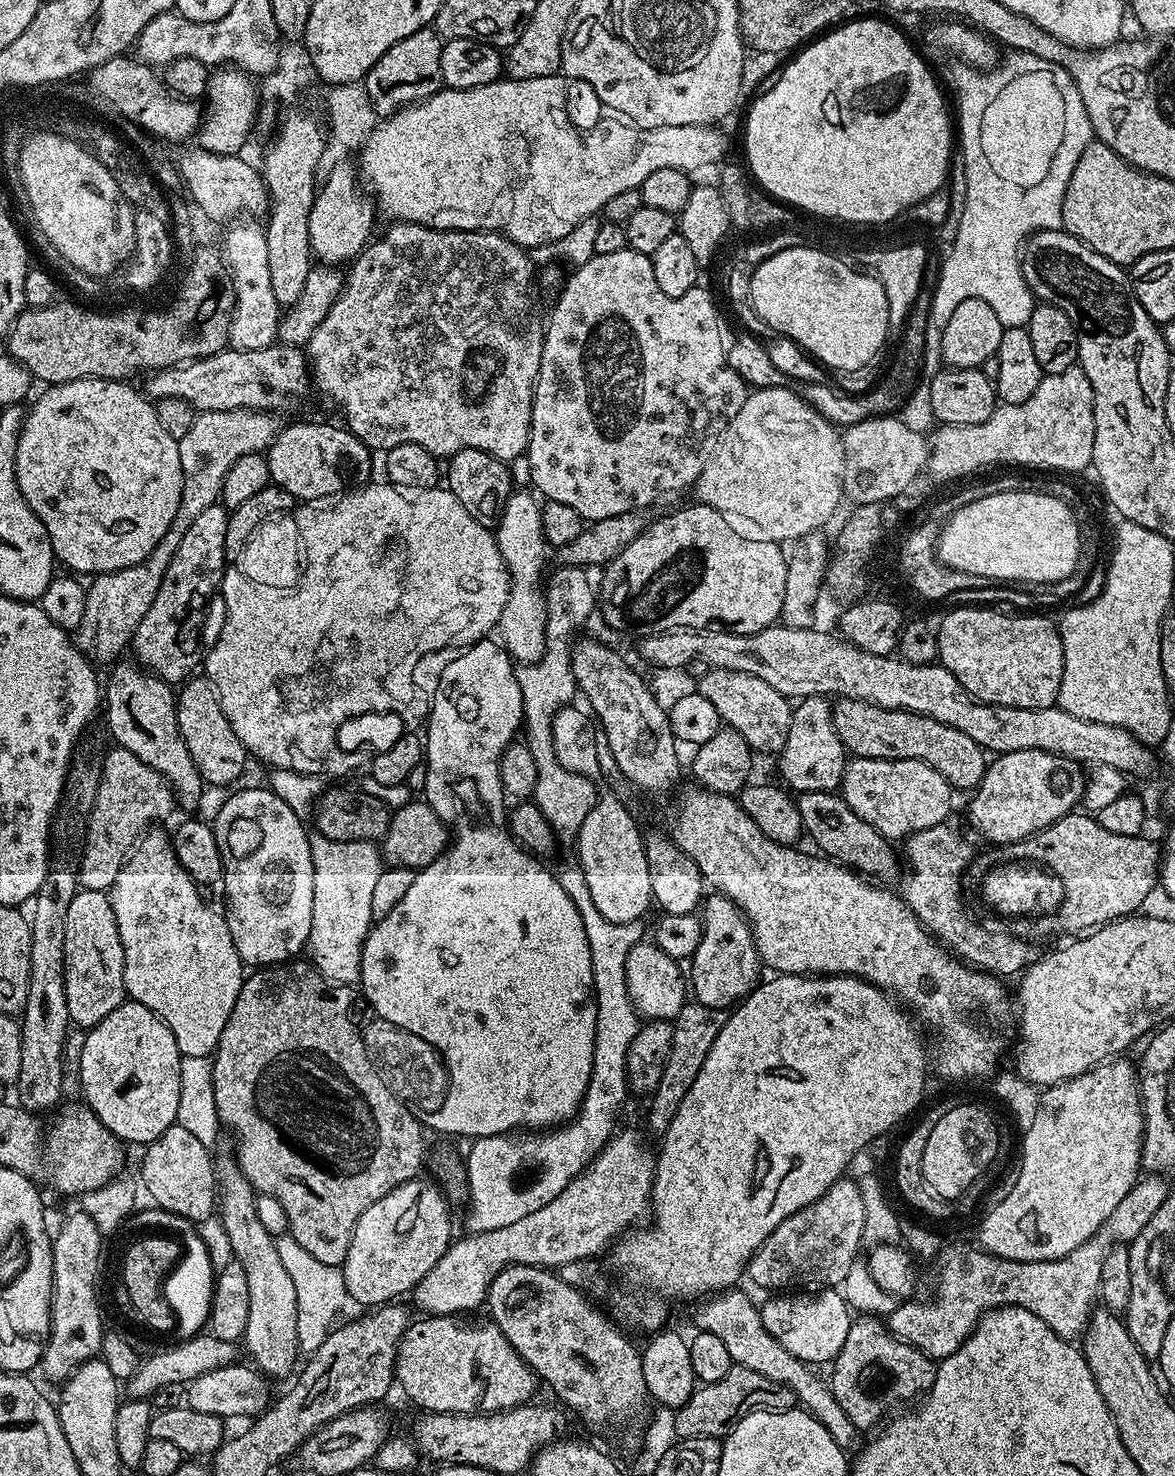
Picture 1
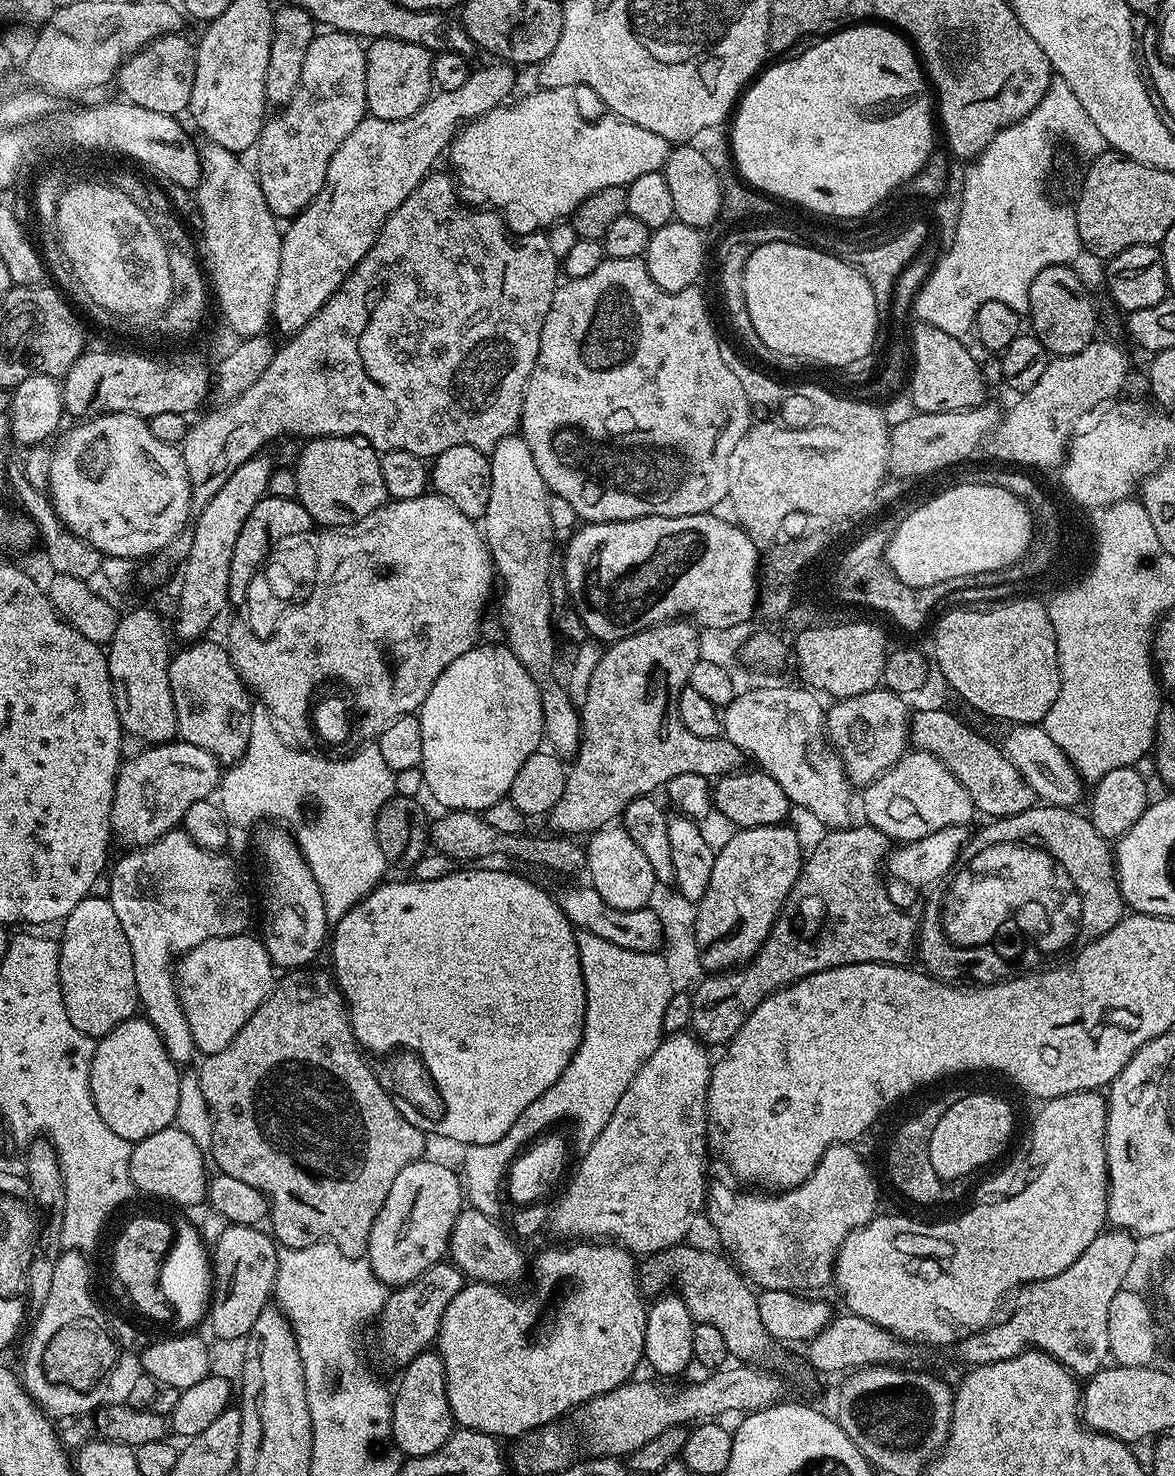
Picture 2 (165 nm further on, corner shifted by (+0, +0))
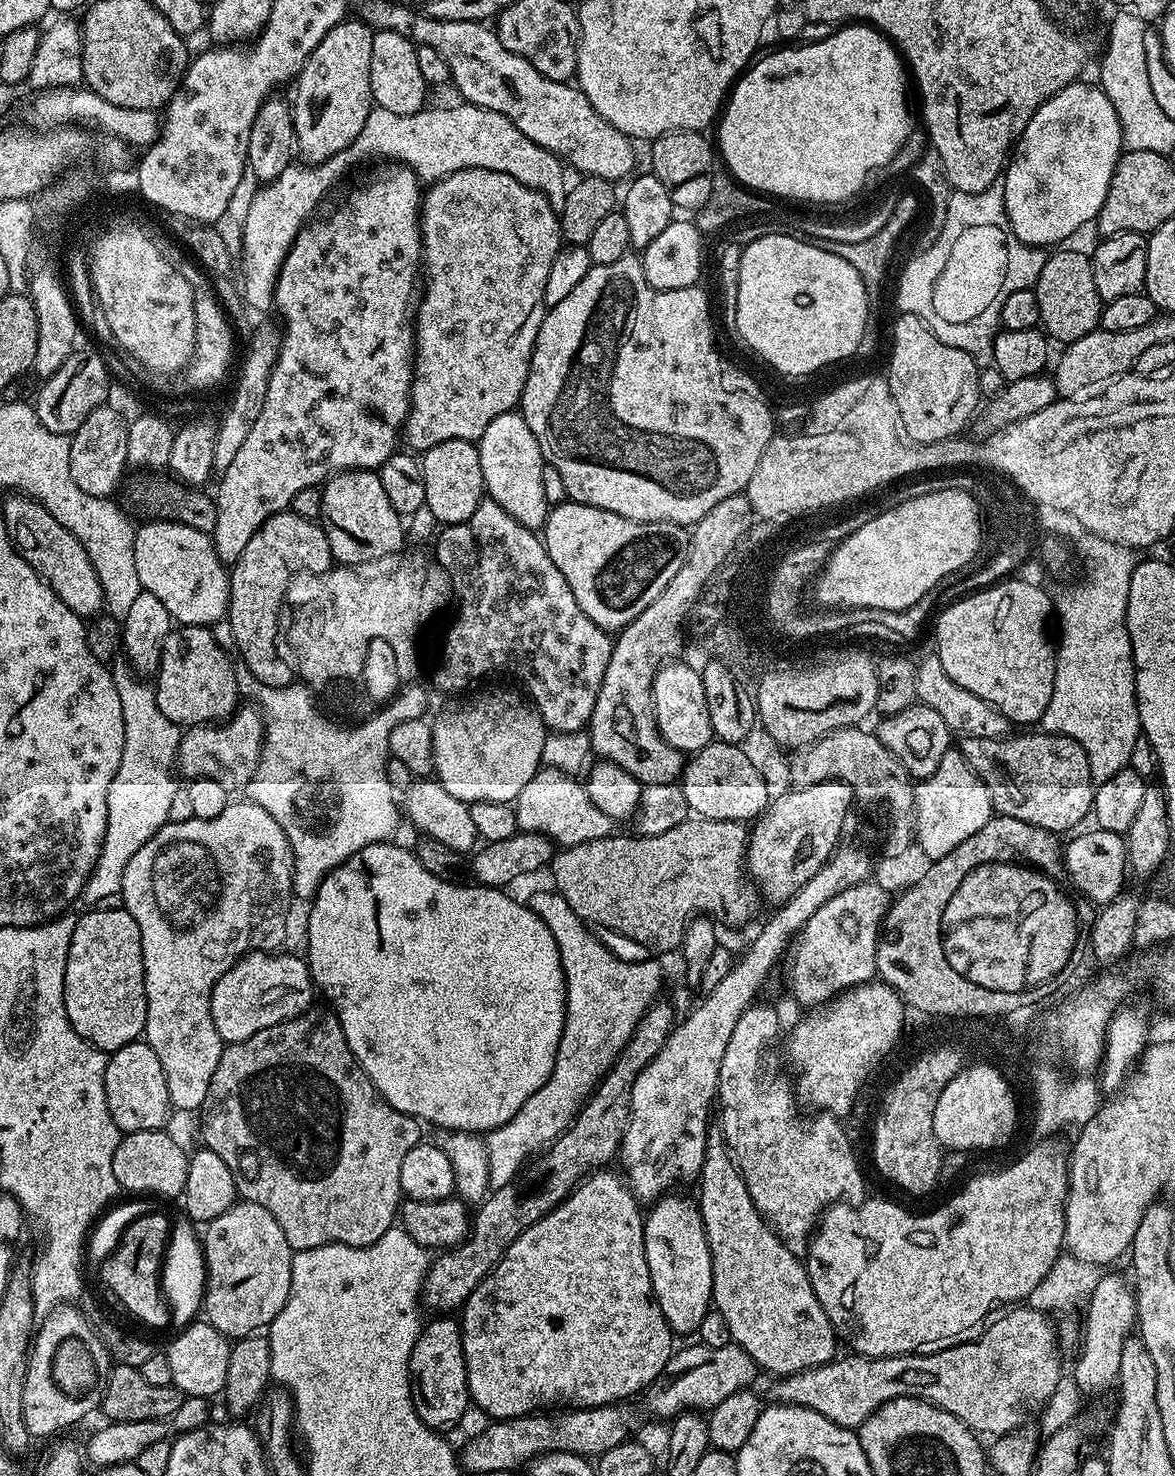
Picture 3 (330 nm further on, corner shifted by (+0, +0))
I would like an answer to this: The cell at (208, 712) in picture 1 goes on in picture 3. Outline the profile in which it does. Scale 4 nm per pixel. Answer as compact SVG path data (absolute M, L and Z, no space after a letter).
M202 625L173 627L164 640L160 666L154 675L158 710L181 726L203 726L223 722L236 711L242 697L235 681L237 665L216 641L213 629Z

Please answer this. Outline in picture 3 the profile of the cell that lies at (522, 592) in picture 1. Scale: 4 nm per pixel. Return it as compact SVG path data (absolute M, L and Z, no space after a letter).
M519 411L498 414L498 418L486 426L478 447L487 499L498 502L498 506L502 506L502 510L506 510L506 514L510 514L510 518L522 526L533 530L543 529L550 511L546 493L542 490L544 455L538 446L538 438L530 434L530 426L526 426Z

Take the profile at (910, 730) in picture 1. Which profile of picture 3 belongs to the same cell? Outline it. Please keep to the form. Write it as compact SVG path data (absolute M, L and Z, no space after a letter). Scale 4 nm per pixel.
M1028 730L1025 736L1009 735L1007 738L963 737L959 741L958 751L966 758L966 762L978 774L978 778L990 790L993 809L999 815L1018 818L1018 822L1030 822L1047 832L1063 834L1079 829L1084 819L1089 819L1092 810L1092 799L1096 793L1096 785L1090 778L1090 762L1086 750L1074 738L1069 736L1053 736L1043 730Z

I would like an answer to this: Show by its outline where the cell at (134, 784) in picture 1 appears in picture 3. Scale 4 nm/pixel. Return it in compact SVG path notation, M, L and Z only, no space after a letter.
M237 707L231 717L223 722L192 726L181 735L178 754L176 755L176 768L181 777L184 775L185 781L214 778L216 782L222 782L222 786L226 786L230 790L243 789L247 785L248 779L254 774L260 761L260 752L264 749L264 717L261 715L259 707L244 707Z

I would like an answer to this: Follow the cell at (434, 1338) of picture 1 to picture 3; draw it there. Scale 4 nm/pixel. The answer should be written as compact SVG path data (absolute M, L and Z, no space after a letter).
M596 1170L583 1177L572 1189L570 1196L567 1196L554 1210L547 1212L538 1222L534 1222L530 1230L518 1234L518 1238L514 1238L514 1242L504 1252L503 1258L462 1306L458 1319L462 1334L462 1350L466 1358L468 1394L471 1403L475 1407L477 1404L486 1415L492 1416L488 1418L493 1421L513 1420L516 1416L527 1416L537 1410L545 1409L542 1407L546 1404L600 1408L603 1404L628 1402L631 1396L638 1395L643 1388L644 1391L651 1389L652 1385L664 1376L664 1367L674 1351L674 1343L672 1344L674 1333L658 1306L650 1282L650 1266L646 1266L645 1213L625 1179L621 1175L619 1177L616 1173L608 1171L612 1170Z

